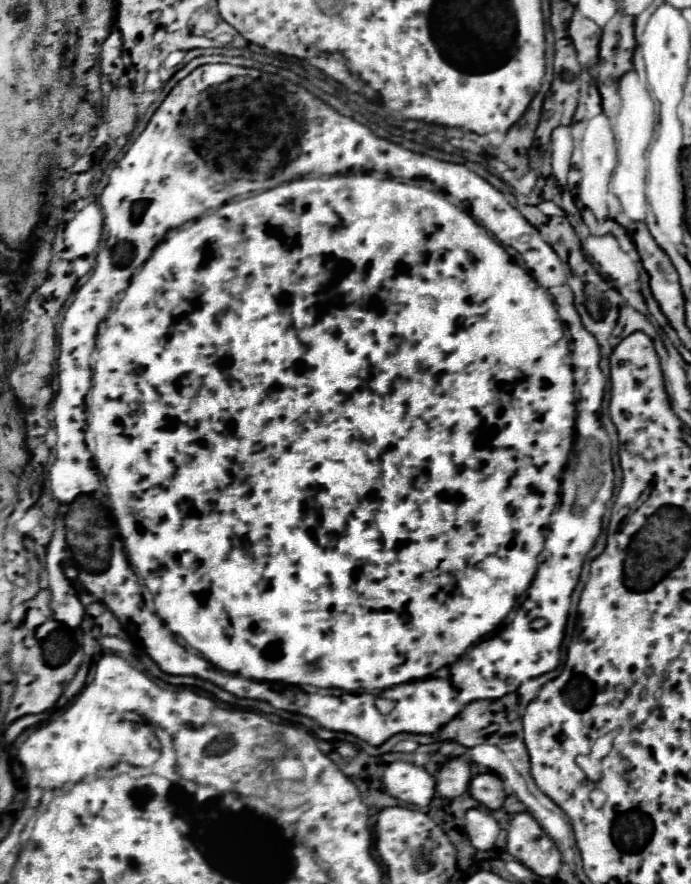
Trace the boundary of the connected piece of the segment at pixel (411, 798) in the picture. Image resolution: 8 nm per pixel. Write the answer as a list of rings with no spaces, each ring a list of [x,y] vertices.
[[[394,761],[384,771],[384,785],[388,793],[400,801],[426,807],[434,797],[434,777],[426,769],[416,767],[414,763]]]

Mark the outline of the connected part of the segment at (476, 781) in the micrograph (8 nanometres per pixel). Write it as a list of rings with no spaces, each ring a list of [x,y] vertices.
[[[496,773],[476,775],[470,781],[470,795],[478,799],[482,805],[486,805],[488,809],[500,809],[506,799],[502,779]]]

